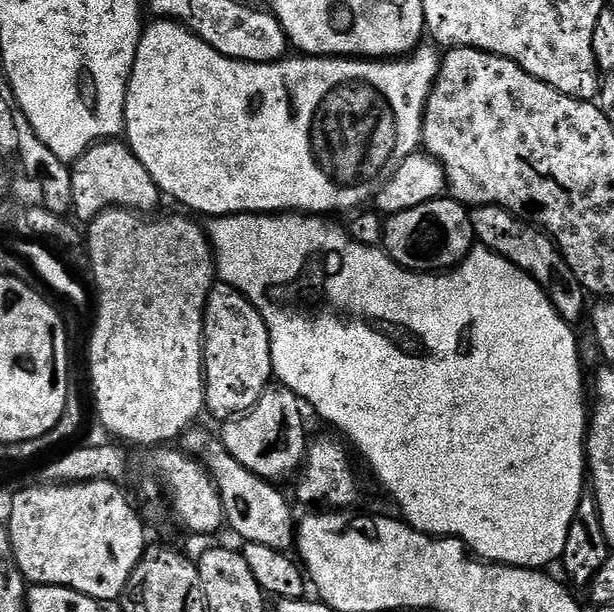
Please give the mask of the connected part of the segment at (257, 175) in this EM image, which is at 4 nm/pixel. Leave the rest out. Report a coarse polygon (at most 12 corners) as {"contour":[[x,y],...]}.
{"contour":[[144,27],[125,143],[206,218],[350,213],[441,56],[222,56]]}

